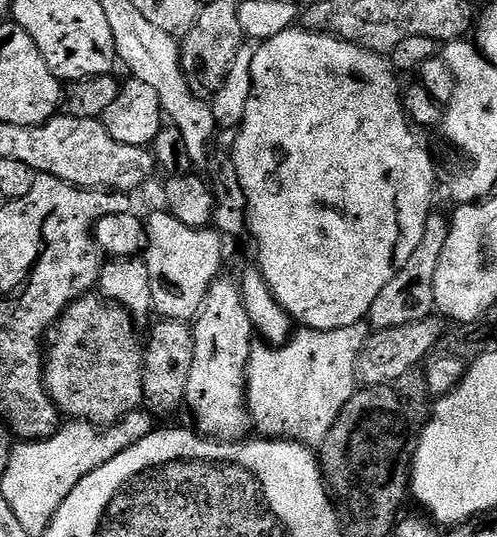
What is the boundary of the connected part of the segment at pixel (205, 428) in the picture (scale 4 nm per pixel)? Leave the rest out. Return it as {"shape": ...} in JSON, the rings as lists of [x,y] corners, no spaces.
{"shape":[[[227,278],[214,281],[208,290],[202,310],[193,321],[195,354],[186,387],[185,407],[194,415],[197,431],[216,440],[240,440],[251,431],[247,408],[246,367],[256,333],[248,318],[242,289]]]}

